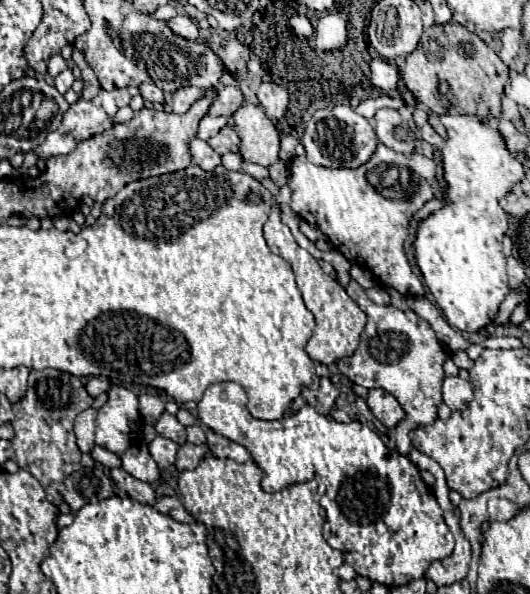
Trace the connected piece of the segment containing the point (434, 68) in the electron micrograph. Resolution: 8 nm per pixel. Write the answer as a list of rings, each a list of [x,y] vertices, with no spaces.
[[[456,22],[434,24],[426,28],[418,48],[406,56],[400,76],[414,98],[426,104],[434,114],[476,114],[482,120],[492,120],[500,116],[500,98],[504,86],[510,84],[509,67],[474,32]]]

